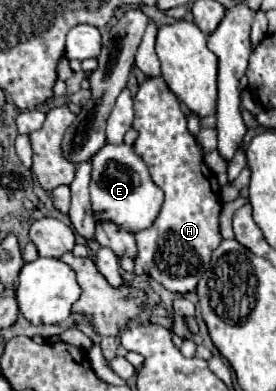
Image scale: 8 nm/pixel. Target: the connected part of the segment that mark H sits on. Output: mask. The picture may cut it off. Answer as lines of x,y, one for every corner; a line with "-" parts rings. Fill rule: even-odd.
146,76
134,96
134,124
138,132
134,152
148,164
150,178
164,190
164,204
158,218
146,230
134,232
138,254
134,256
134,274
148,274
164,288
186,294
196,290
202,272
210,264
212,252
220,246
220,184
206,166
204,152
186,126
186,116
178,96
162,76

